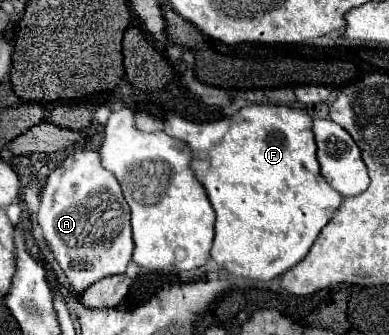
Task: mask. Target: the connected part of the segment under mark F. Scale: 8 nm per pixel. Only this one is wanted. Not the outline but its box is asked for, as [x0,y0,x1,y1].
[165,104,343,280]

